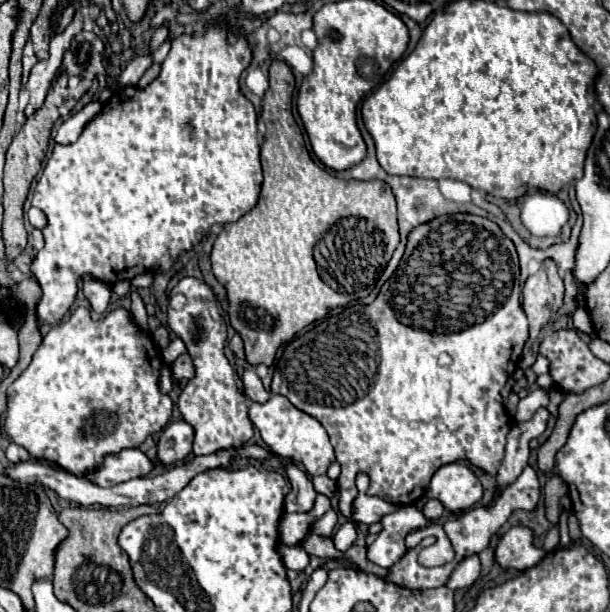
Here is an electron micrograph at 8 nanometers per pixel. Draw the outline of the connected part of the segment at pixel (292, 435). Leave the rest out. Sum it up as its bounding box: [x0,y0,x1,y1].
[249,395,334,477]

